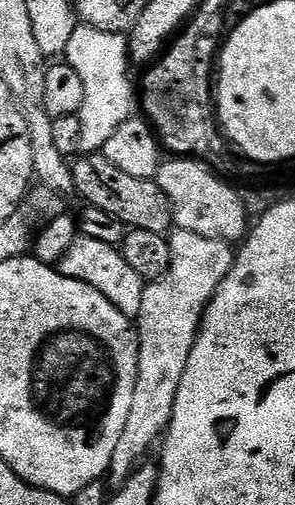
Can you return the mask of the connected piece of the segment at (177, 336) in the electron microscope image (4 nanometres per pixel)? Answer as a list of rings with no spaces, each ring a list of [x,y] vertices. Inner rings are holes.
[[[177,229],[169,237],[171,247],[171,267],[160,277],[146,284],[143,291],[143,307],[139,307],[139,315],[135,319],[135,328],[139,339],[139,367],[135,383],[135,399],[131,402],[131,415],[127,415],[127,427],[123,427],[123,435],[119,435],[119,443],[115,446],[115,455],[109,464],[108,480],[114,486],[123,484],[131,476],[138,465],[146,460],[149,448],[162,440],[173,417],[173,408],[177,392],[183,379],[183,371],[187,371],[187,359],[191,359],[191,351],[195,347],[197,332],[201,329],[201,320],[205,318],[207,307],[216,295],[223,279],[231,271],[235,249],[228,241],[207,239],[207,235],[195,235],[195,231]]]

